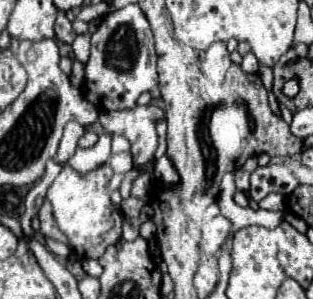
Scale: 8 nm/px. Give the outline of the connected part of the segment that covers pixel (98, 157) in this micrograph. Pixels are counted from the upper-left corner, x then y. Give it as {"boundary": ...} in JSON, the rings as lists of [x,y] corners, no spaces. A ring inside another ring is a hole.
{"boundary":[[[102,134],[94,148],[86,148],[86,150],[78,148],[76,154],[70,158],[70,164],[76,164],[76,168],[82,174],[102,166],[110,158],[110,142],[112,142],[112,136],[110,134]]]}

